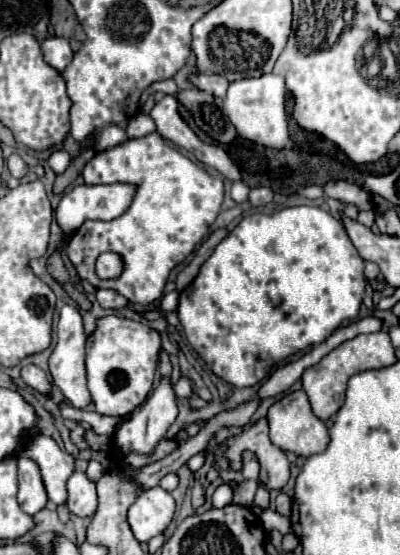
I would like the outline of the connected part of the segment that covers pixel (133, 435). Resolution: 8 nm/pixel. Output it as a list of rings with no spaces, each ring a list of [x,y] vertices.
[[[165,350],[159,352],[159,372],[161,372],[161,384],[159,388],[153,390],[153,394],[145,400],[145,404],[139,406],[139,410],[133,412],[131,420],[123,422],[115,436],[113,436],[113,444],[117,446],[115,452],[119,456],[127,456],[131,452],[135,454],[151,454],[155,450],[155,446],[165,438],[169,426],[175,422],[177,418],[177,398],[173,394],[173,388],[169,384],[169,374],[171,374],[171,362],[169,362],[169,354]]]

